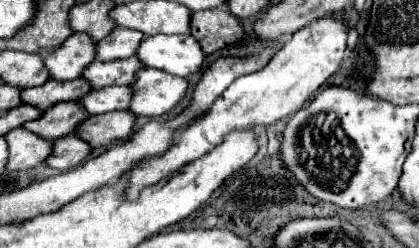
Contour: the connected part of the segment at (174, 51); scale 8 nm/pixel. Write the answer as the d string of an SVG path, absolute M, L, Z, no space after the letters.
M156 34L152 38L144 38L136 56L148 68L160 68L182 78L200 72L204 64L204 52L192 34Z

